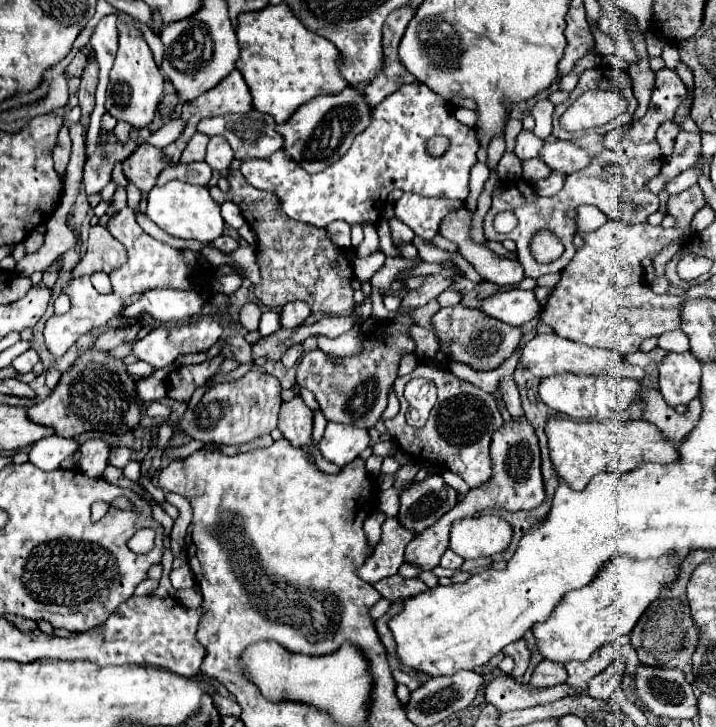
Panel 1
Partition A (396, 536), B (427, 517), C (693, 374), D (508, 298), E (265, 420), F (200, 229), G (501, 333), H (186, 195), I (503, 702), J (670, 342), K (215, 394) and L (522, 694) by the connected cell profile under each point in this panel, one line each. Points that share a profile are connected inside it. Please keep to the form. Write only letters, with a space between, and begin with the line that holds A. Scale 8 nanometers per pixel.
A
B
C
D
E K
F H
G
I L
J

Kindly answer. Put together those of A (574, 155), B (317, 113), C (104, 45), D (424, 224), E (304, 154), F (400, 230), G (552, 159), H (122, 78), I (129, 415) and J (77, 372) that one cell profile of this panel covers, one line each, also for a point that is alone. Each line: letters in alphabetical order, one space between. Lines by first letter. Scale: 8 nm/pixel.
A G
B E
C
D
F
H
I J

